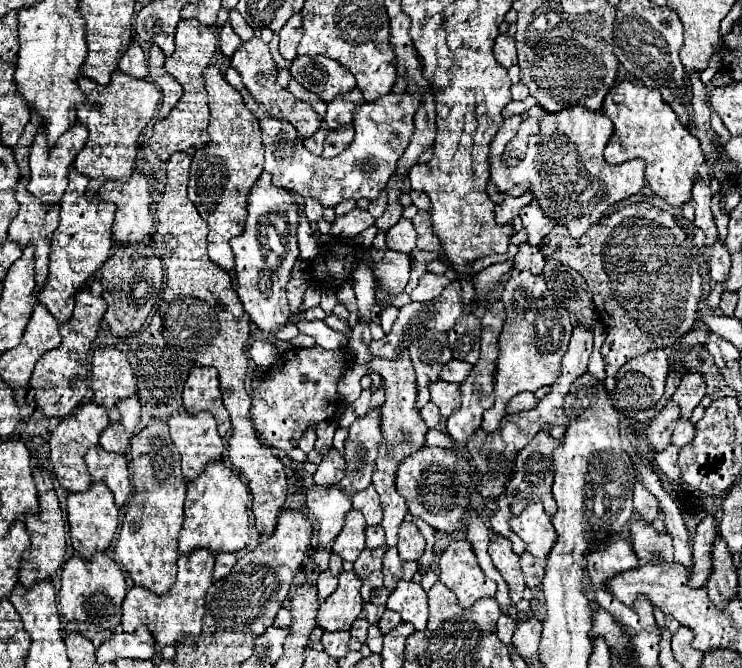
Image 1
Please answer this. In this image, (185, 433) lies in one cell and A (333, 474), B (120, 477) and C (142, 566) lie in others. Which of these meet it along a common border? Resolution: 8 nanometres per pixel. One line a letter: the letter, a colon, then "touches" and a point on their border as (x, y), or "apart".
A: apart
B: apart
C: touches (178, 452)

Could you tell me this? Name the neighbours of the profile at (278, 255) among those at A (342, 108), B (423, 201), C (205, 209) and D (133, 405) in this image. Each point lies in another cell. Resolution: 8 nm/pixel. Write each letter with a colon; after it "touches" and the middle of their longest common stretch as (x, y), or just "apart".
A: apart
B: apart
C: touches (247, 207)
D: apart

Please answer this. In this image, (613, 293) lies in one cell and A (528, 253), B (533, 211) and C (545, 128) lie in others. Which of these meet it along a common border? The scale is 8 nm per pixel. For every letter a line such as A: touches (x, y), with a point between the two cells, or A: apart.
A: touches (542, 253)
B: touches (544, 237)
C: touches (584, 232)

